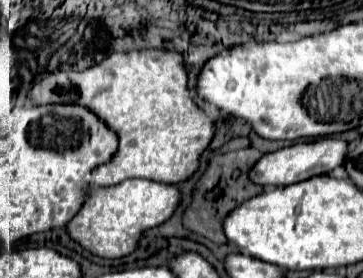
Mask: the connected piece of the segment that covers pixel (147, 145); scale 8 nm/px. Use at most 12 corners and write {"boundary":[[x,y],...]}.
{"boundary":[[111,53],[29,99],[87,105],[119,133],[91,175],[181,183],[217,133],[181,53]]}

